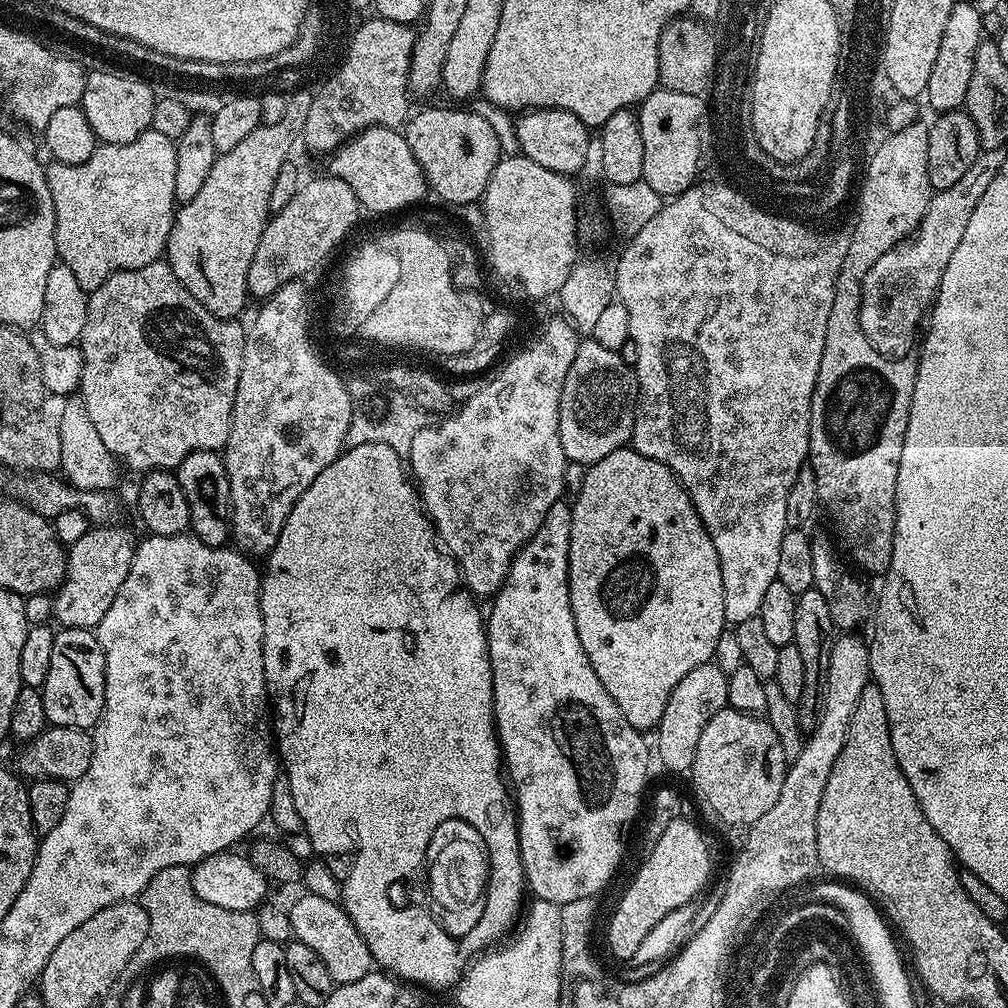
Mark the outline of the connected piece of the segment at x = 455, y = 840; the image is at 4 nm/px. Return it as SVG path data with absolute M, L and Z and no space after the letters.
M456 815L453 818L445 817L445 820L438 822L438 826L430 833L430 842L421 855L419 867L410 874L398 878L398 882L392 884L391 891L394 893L396 909L407 913L412 912L418 918L426 918L447 939L463 942L472 937L472 932L476 928L480 929L486 923L485 911L489 901L486 892L490 887L491 849L487 847L482 834L475 829L472 821Z

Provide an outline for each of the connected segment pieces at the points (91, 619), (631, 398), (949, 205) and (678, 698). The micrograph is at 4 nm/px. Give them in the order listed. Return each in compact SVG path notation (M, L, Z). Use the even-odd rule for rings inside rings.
M109 522L103 526L89 527L78 542L74 542L67 549L66 563L64 566L64 576L61 579L59 588L55 589L52 596L52 615L53 621L57 620L59 627L63 628L85 628L94 630L102 622L106 610L110 610L114 598L118 594L118 586L126 582L126 574L130 574L130 562L134 562L136 553L137 537L132 537L124 528L119 528L119 523Z
M595 338L581 339L570 374L562 386L558 430L564 457L573 465L587 466L614 454L632 438L638 389L633 369L615 352Z
M1004 148L981 151L974 166L966 170L966 175L960 181L933 195L916 231L882 254L874 266L870 266L860 284L860 329L874 347L892 354L907 353L904 351L911 346L920 319L922 324L936 303L942 274L946 274L946 265L958 248L958 242L962 242L962 234L970 222L970 214L974 214L974 206L978 206L990 182L994 182L1005 158Z
M714 662L694 666L694 670L685 674L682 682L670 690L670 698L666 698L666 710L662 710L662 718L654 729L654 752L660 755L661 766L672 772L687 773L694 762L694 754L698 754L698 741L702 739L702 730L706 730L706 722L710 722L718 710L727 707L728 673Z

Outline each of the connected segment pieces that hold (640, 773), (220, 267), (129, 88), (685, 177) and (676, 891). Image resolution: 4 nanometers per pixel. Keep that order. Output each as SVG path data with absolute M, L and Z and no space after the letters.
M563 499L554 502L554 506L550 506L550 510L546 510L546 518L542 518L542 524L538 526L538 530L523 546L520 547L512 565L508 568L508 573L504 579L504 584L496 591L496 595L491 597L490 604L492 609L486 612L486 631L488 634L488 657L490 658L490 666L492 667L492 715L496 718L496 736L500 739L500 750L502 753L502 767L506 773L507 783L510 785L511 795L514 797L514 807L516 809L516 829L518 830L518 842L520 843L520 857L522 858L522 866L524 867L524 879L526 888L529 893L537 900L545 900L546 902L554 902L555 904L564 904L577 901L579 899L590 899L599 897L599 892L607 886L612 880L612 875L616 872L616 867L620 864L620 855L624 852L624 827L631 822L636 816L636 811L640 808L640 795L644 792L644 783L648 780L648 752L650 756L650 744L644 741L645 736L641 729L630 726L630 722L626 722L626 718L622 718L622 710L618 710L618 706L614 702L614 698L610 698L610 694L606 694L606 686L602 686L602 682L598 682L598 674L594 674L594 666L590 666L590 658L586 658L586 650L582 650L582 642L578 642L578 628L574 626L574 614L570 610L570 592L568 590L568 554L570 552L570 518L572 517L571 503L565 502Z
M296 120L261 124L234 150L217 155L214 166L206 178L206 186L190 198L190 202L180 204L175 209L174 219L167 229L168 246L166 262L174 270L178 282L210 310L220 320L236 320L243 310L244 303L250 300L248 294L248 271L250 262L254 262L254 250L258 250L258 242L264 233L264 227L270 219L270 189L274 187L274 178L278 178L278 170L289 159L292 147L298 144L298 137L303 129Z
M92 72L84 78L84 93L79 102L97 141L106 144L129 144L152 126L153 108L145 83L138 82L138 75L123 76L120 72Z
M657 87L656 91L646 97L638 105L640 129L642 130L642 170L643 180L663 198L680 196L686 189L697 183L698 173L701 171L696 163L696 119L705 112L706 104L701 97L694 94L678 94L678 90L666 90Z
M687 818L676 819L662 831L660 836L652 840L652 849L648 852L648 857L640 864L640 869L636 872L636 877L628 884L628 889L620 896L620 901L616 904L616 909L612 912L612 921L608 924L608 948L622 962L628 962L638 946L642 943L642 938L666 918L671 911L678 910L681 904L687 904L686 894L691 894L694 886L702 883L702 874L708 869L708 863L702 854L700 835L695 823L691 824Z

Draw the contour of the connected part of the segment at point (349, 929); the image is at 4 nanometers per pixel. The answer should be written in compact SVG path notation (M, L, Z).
M316 893L303 895L287 909L293 937L310 946L310 950L322 958L326 970L330 970L333 985L349 984L358 982L358 978L366 978L366 974L374 968L370 946L366 946L362 934L358 934L354 922L344 913L343 907L337 902L320 898Z

